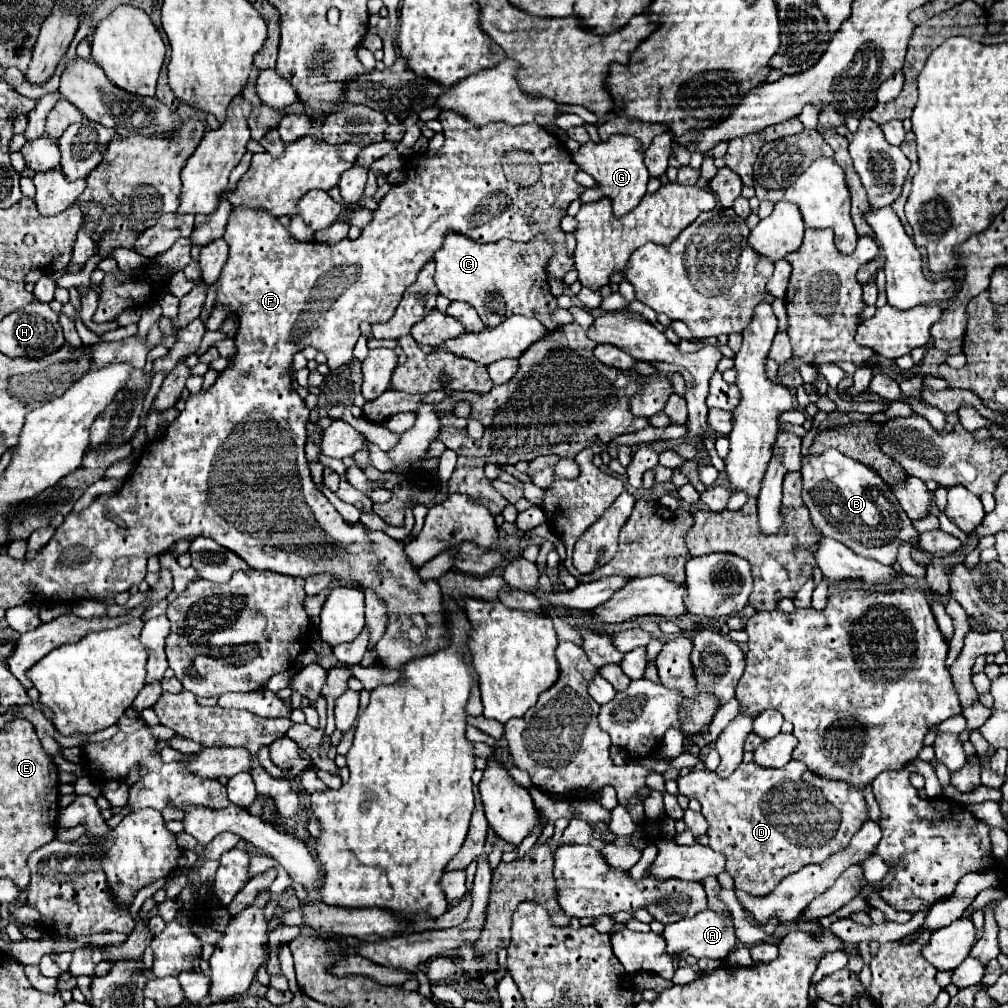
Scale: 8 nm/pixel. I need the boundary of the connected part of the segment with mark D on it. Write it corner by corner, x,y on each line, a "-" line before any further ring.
790,761
782,769
764,769
756,763
740,763
738,769
722,779
712,771
692,769
686,777
678,777
680,795
694,797
702,805
702,815
708,821
710,847
726,855
726,871
736,883
736,889
742,889
750,895
772,893
778,883
796,873
798,869
810,863
822,863
830,855
844,849
854,831
868,821
868,805
864,793
858,787
846,781
834,781
820,777
806,769
800,761

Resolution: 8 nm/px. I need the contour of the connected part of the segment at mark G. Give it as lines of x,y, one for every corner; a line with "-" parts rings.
610,135
608,141
600,141
600,143
588,141
588,143
580,145
578,153
572,159
574,159
574,163
578,163
582,167
582,171
590,173
598,181
598,189
594,193
582,193
580,195
582,203
610,197
612,199
612,211
614,211
614,215
620,217
620,215
632,211
640,203
642,195
646,193
646,183
648,183
650,173
644,165
642,143
636,137

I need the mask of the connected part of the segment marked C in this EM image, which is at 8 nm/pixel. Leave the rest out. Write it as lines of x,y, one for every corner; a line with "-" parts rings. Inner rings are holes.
446,233
442,247
434,253
434,283
444,297
472,305
488,327
496,327
512,313
518,313
536,317
548,329
556,329
558,325
550,321
550,311
554,311
558,305
544,275
550,255
552,247
544,239
530,243
514,243
502,239
500,243
488,245
478,243
462,233

